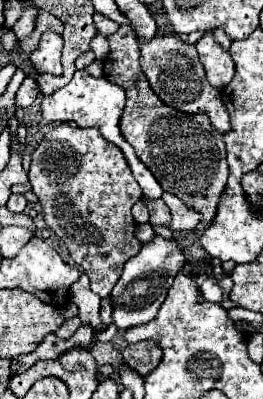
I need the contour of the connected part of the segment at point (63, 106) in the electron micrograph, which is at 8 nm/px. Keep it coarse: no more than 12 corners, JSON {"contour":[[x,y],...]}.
{"contour":[[75,70],[43,96],[41,116],[101,130],[127,158],[143,194],[163,188],[121,136],[125,92]]}

